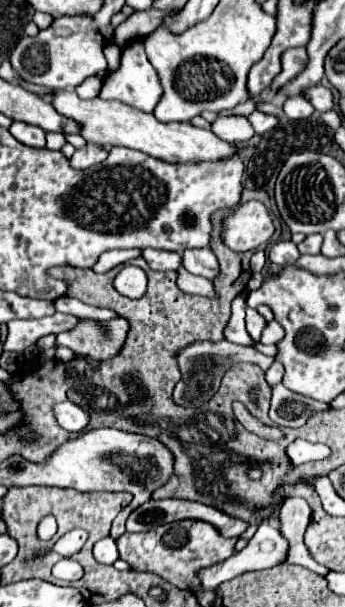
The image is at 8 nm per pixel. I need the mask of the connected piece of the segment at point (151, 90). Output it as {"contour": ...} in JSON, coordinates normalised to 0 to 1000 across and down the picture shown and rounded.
{"contour":[[[388,68],[388,74],[359,81],[348,114],[313,124],[307,137],[296,140],[290,160],[336,163],[423,186],[441,186],[475,147],[458,120],[417,94],[417,81],[406,81],[406,74],[406,68]]]}

